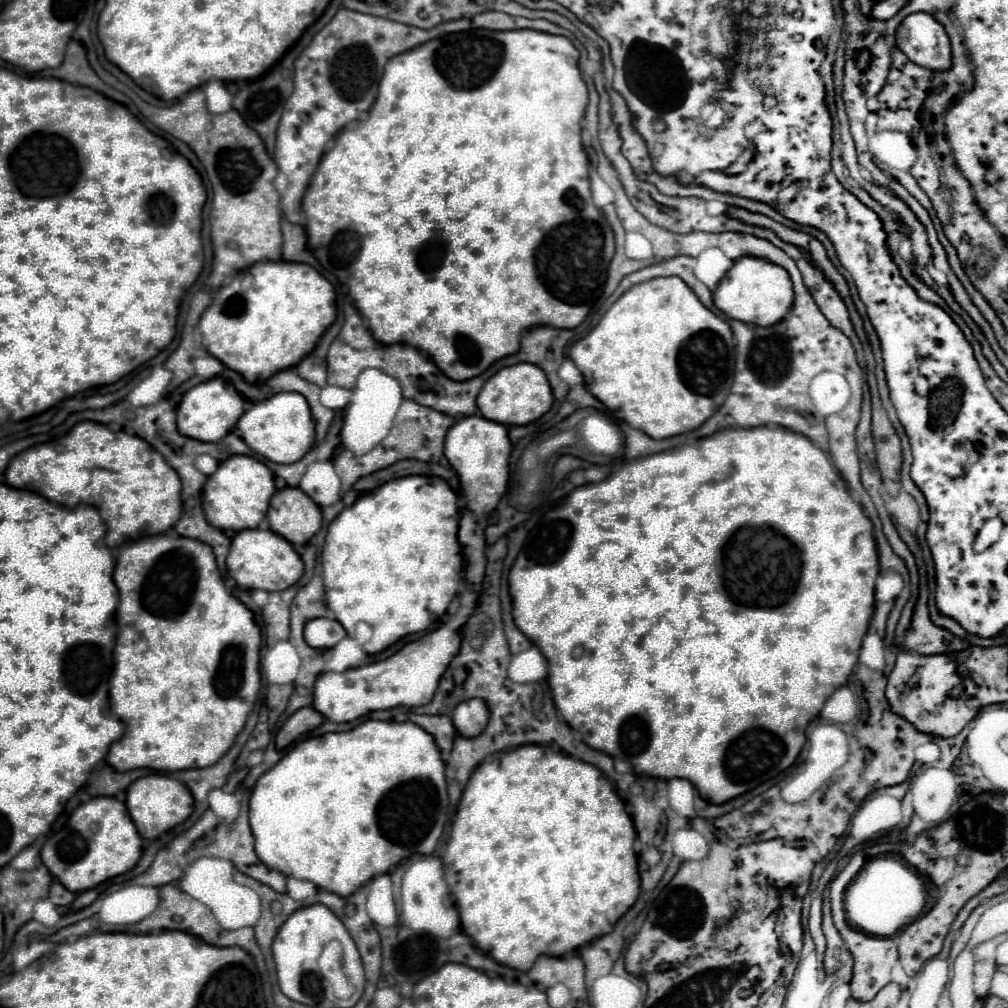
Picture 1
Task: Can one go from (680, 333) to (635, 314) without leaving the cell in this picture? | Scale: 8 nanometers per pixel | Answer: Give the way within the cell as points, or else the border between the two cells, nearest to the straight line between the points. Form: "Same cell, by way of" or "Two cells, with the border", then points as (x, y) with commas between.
Same cell, by way of (659, 318)

